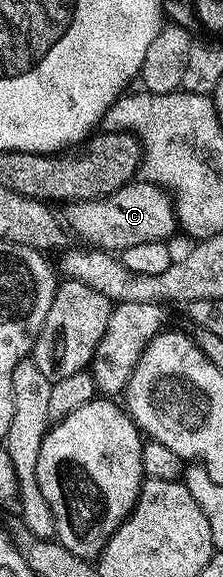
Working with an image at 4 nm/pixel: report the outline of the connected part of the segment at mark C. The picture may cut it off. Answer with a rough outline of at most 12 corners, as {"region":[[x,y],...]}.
{"region":[[135,180],[72,202],[65,223],[105,252],[166,242],[170,190]]}

